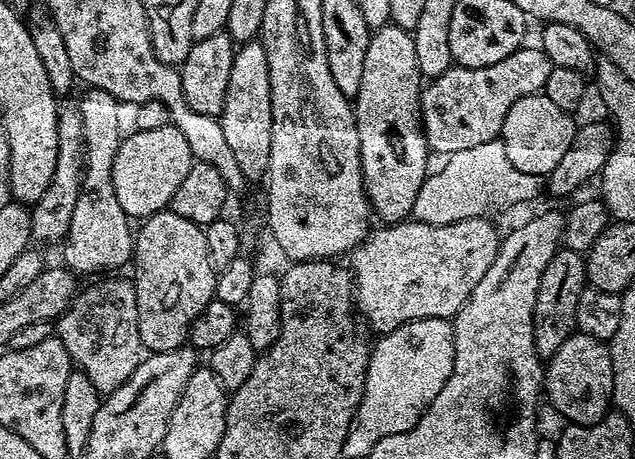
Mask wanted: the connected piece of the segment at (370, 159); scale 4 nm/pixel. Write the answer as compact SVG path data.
M387 23L384 28L372 31L369 50L365 50L365 71L361 74L361 90L353 97L357 138L361 142L361 174L363 191L371 204L371 211L383 222L402 222L411 216L417 190L427 181L429 149L423 136L419 115L421 77L417 66L417 50L413 50L413 35L401 26Z

